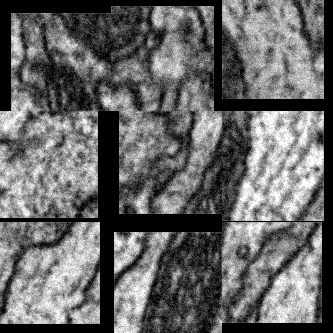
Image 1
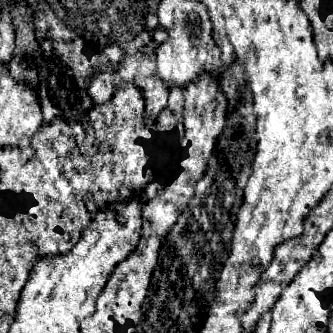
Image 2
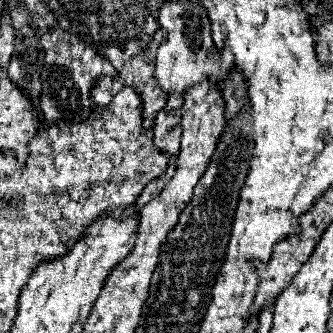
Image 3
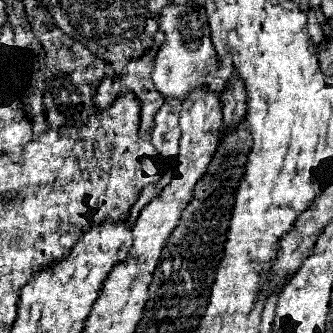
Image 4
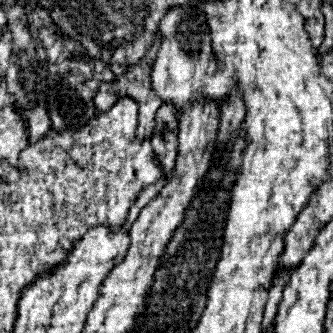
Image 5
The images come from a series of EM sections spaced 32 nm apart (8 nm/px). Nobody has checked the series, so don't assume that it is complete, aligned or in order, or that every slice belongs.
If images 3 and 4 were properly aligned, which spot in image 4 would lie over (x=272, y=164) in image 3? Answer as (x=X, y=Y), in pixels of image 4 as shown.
(x=272, y=164)

